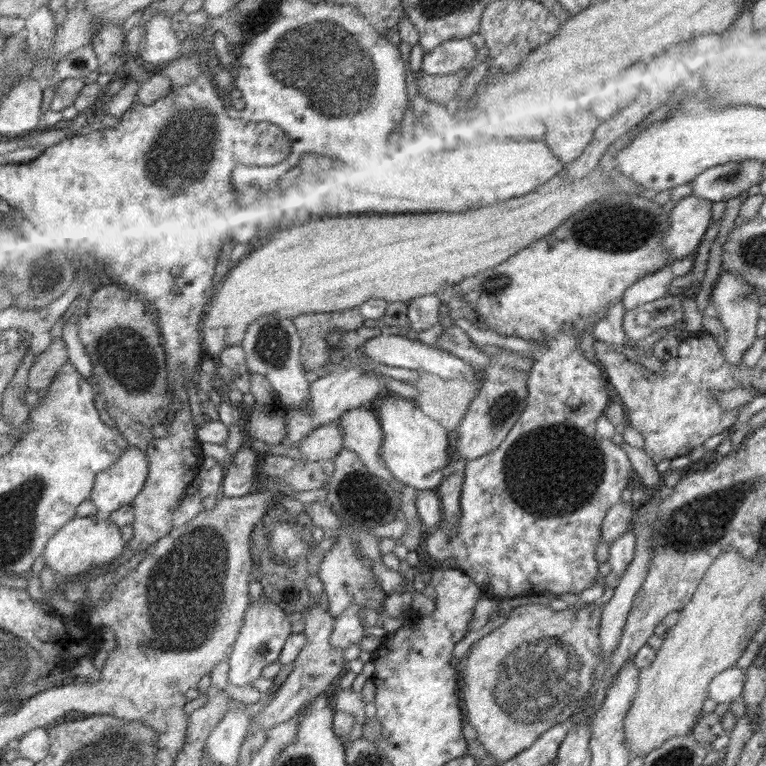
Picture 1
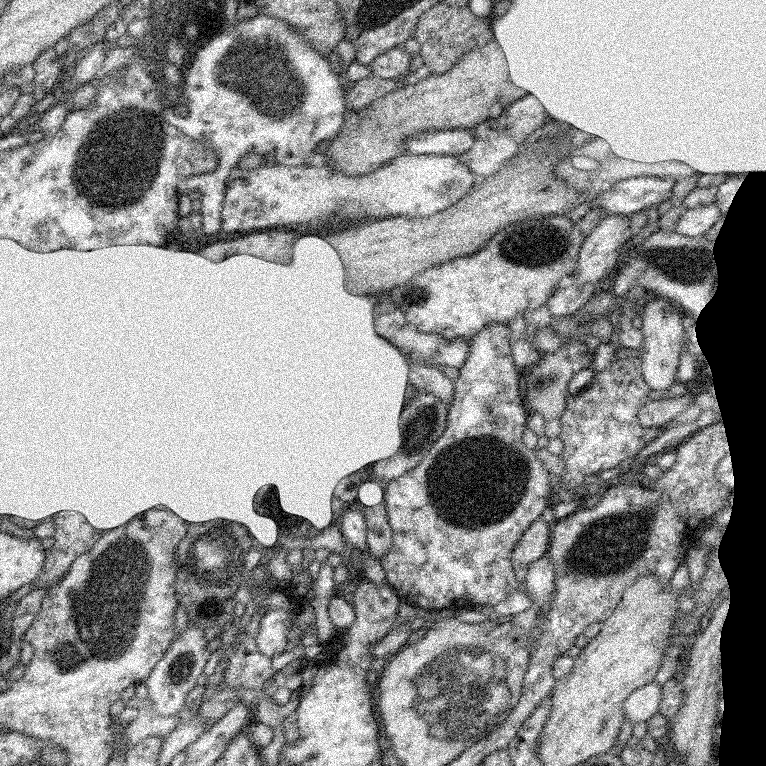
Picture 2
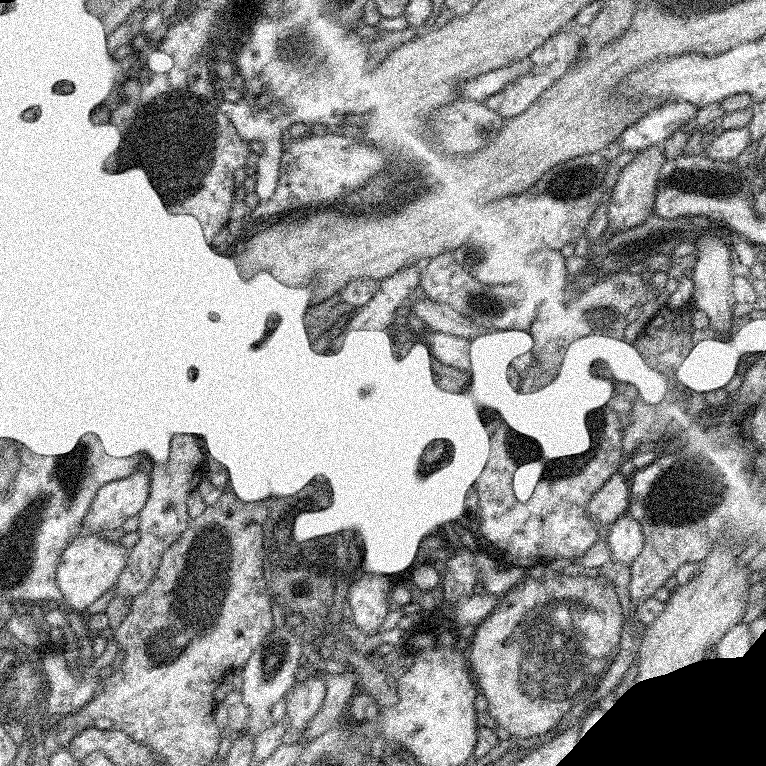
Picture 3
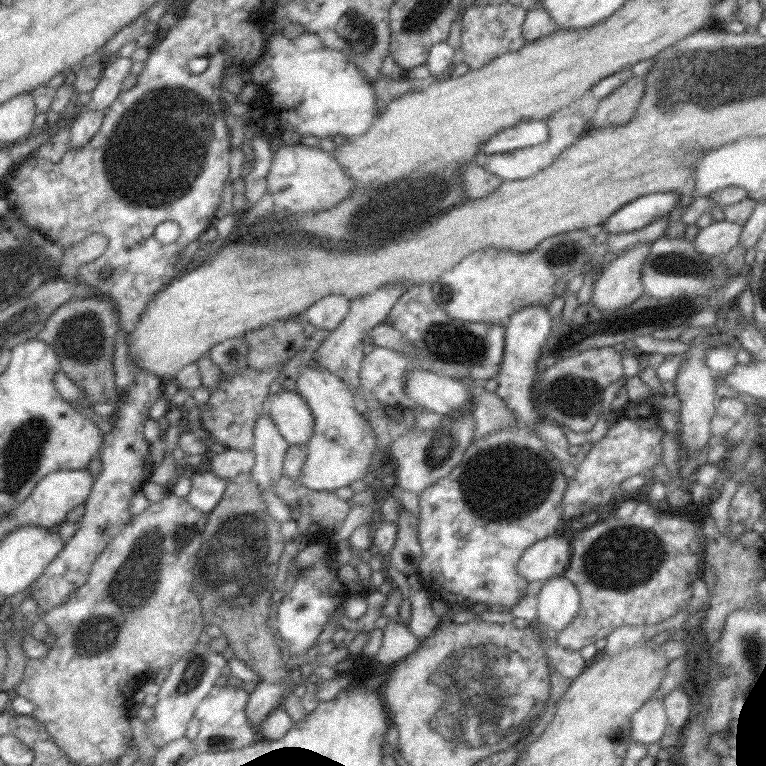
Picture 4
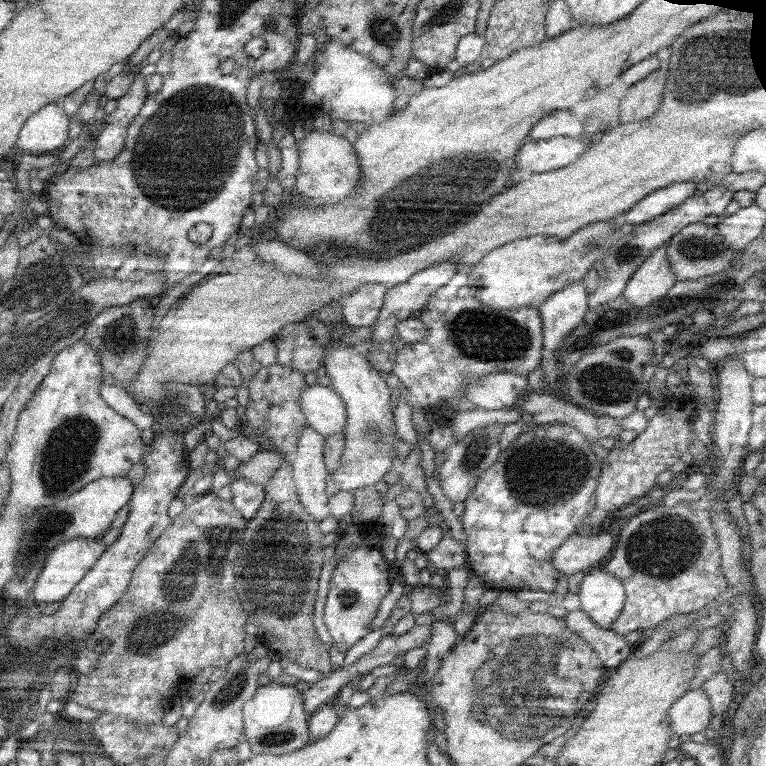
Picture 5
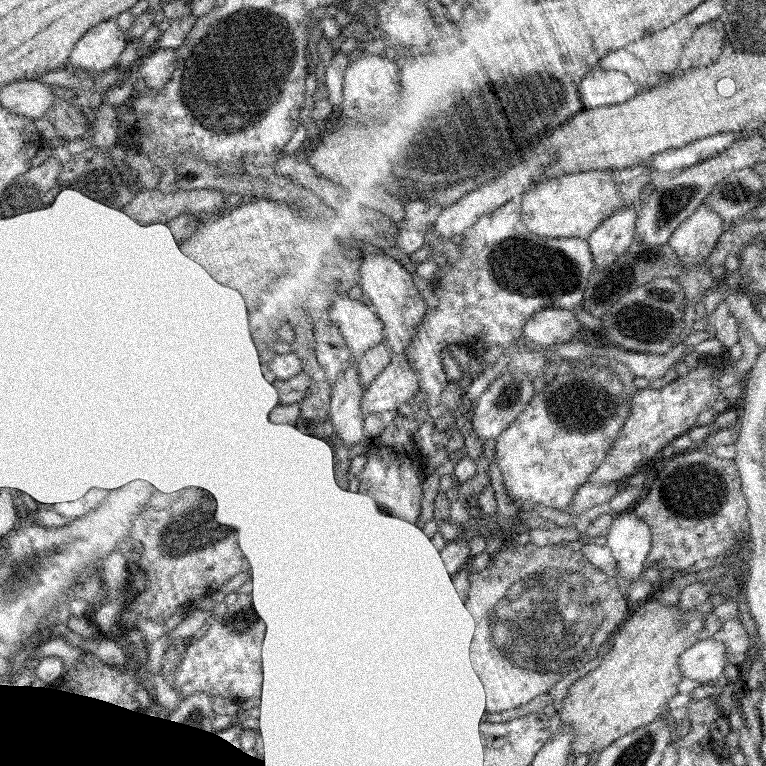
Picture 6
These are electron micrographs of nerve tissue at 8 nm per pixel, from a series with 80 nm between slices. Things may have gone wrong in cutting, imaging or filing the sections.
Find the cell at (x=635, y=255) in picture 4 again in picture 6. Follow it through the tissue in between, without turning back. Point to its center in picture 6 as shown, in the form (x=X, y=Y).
(x=691, y=242)

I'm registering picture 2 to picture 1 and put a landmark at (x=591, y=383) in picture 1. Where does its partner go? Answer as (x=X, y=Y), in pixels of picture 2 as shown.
(x=514, y=395)

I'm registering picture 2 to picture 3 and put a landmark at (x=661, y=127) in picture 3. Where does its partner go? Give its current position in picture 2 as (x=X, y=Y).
(x=624, y=202)

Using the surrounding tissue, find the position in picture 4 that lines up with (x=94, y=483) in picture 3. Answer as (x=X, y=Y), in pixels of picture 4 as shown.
(x=42, y=469)

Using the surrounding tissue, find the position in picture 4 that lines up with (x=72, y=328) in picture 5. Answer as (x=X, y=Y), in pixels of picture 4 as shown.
(x=36, y=323)

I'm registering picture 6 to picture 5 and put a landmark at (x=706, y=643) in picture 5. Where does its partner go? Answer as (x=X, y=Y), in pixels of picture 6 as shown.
(x=732, y=588)

